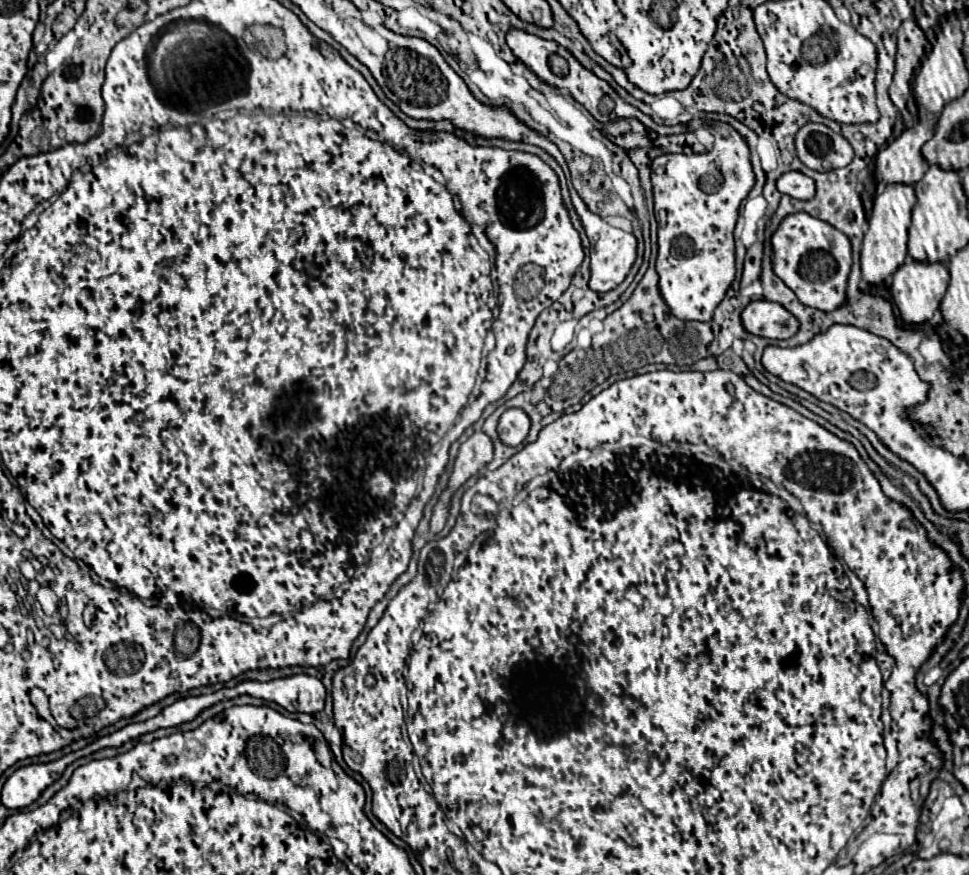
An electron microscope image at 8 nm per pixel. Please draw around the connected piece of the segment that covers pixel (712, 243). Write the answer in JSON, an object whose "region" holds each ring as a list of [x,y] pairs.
{"region":[[[721,122],[721,130],[715,136],[715,146],[711,152],[695,156],[677,156],[663,154],[655,158],[651,166],[651,182],[655,206],[667,210],[667,226],[657,232],[659,236],[659,256],[657,256],[657,274],[659,274],[659,292],[671,314],[679,320],[699,320],[709,322],[713,310],[725,298],[725,292],[735,280],[735,242],[733,228],[739,214],[739,204],[747,198],[755,184],[755,174],[749,160],[749,146],[739,132]]]}

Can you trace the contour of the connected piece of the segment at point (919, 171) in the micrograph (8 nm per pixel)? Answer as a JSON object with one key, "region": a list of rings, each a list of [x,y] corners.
{"region":[[[919,118],[915,128],[905,130],[893,144],[877,154],[877,180],[879,182],[903,182],[917,184],[927,172],[929,164],[923,160],[921,146],[933,136],[935,124],[927,118]]]}

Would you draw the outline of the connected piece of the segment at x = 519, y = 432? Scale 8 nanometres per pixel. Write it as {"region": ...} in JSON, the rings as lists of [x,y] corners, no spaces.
{"region":[[[509,408],[501,414],[499,418],[499,424],[497,424],[497,434],[499,434],[499,440],[505,444],[505,446],[519,446],[527,432],[529,432],[529,416],[519,410],[519,408]]]}

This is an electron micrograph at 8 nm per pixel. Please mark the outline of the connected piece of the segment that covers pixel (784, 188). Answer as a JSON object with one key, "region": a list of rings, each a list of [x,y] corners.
{"region":[[[785,172],[777,180],[777,190],[797,200],[811,200],[815,196],[815,182],[801,172]]]}

